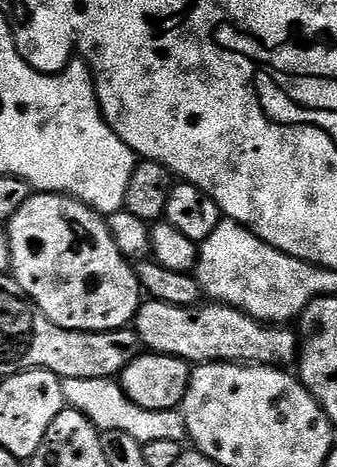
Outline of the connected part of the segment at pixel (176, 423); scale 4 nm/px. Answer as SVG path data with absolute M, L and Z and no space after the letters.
M100 378L99 380L71 380L64 379L61 383L65 405L68 409L83 412L87 420L98 430L118 430L128 432L135 436L135 440L147 443L151 440L175 440L179 443L186 441L185 421L180 409L152 411L150 408L140 407L129 399L121 387L120 381L112 378Z

